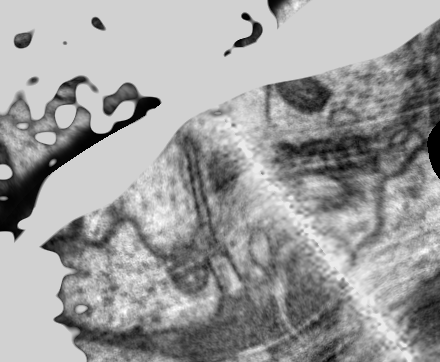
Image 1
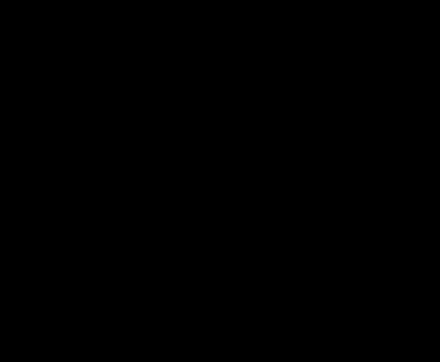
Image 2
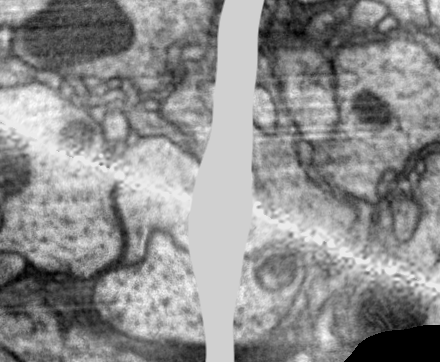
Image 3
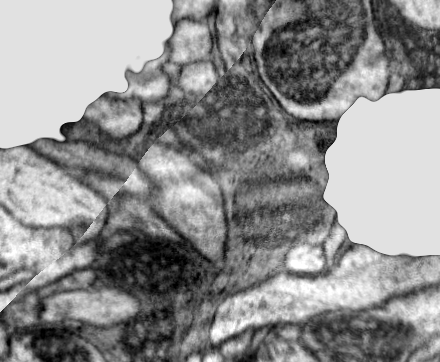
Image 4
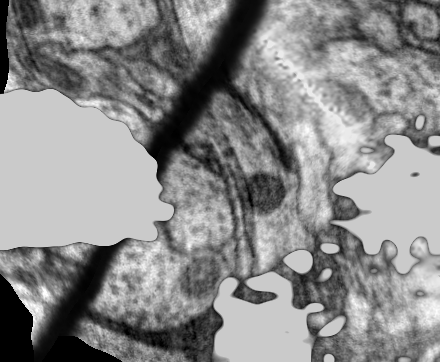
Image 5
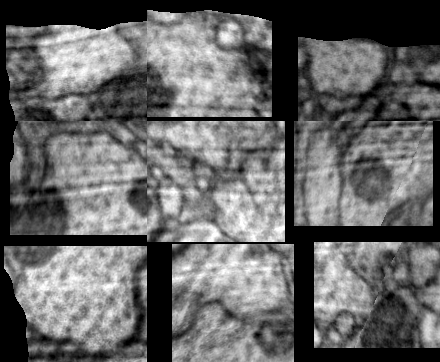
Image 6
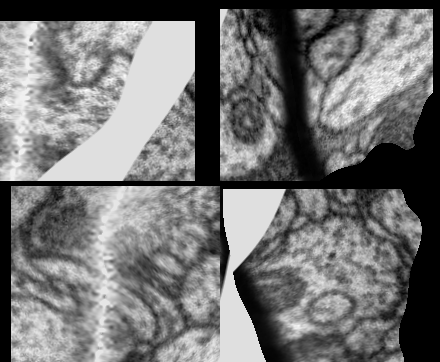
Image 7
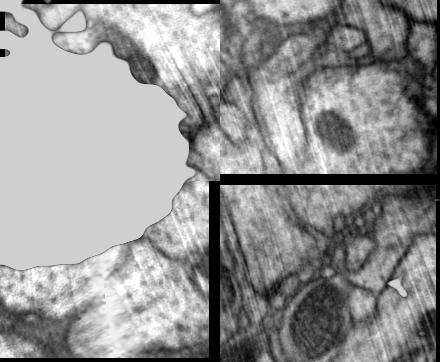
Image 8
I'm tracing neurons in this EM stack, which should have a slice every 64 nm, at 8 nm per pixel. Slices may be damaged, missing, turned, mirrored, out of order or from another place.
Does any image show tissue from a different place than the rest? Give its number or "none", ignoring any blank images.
4

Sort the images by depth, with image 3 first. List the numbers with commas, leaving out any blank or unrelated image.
3, 8, 6, 1, 7, 5

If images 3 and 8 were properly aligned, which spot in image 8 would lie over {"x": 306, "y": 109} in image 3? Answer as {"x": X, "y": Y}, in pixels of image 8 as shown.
{"x": 275, "y": 125}

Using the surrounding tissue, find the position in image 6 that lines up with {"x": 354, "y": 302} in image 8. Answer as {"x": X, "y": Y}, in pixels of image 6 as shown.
{"x": 423, "y": 325}

